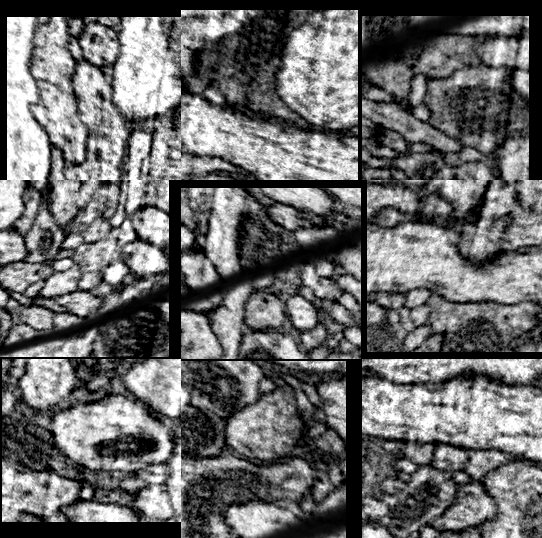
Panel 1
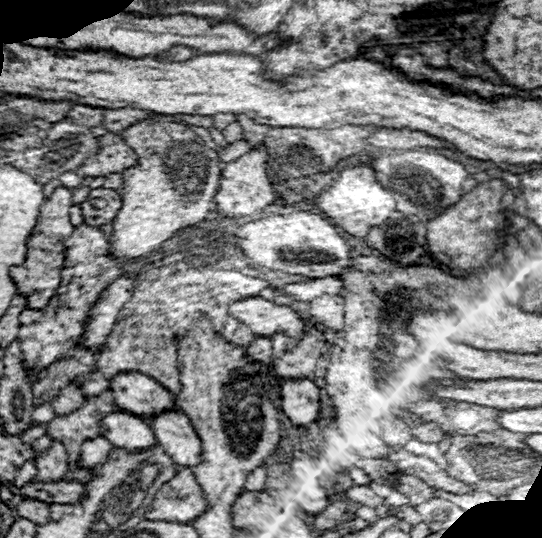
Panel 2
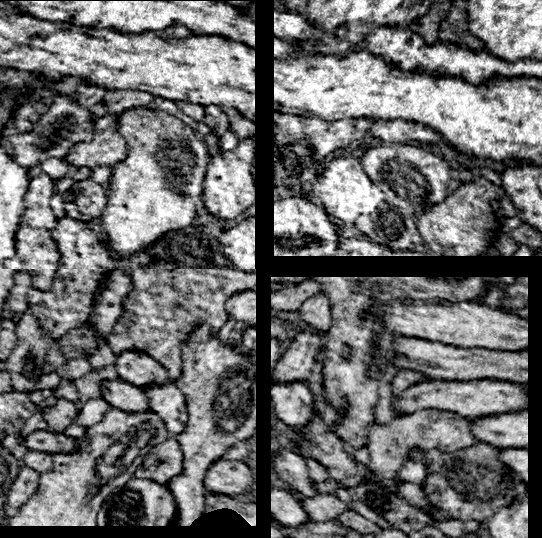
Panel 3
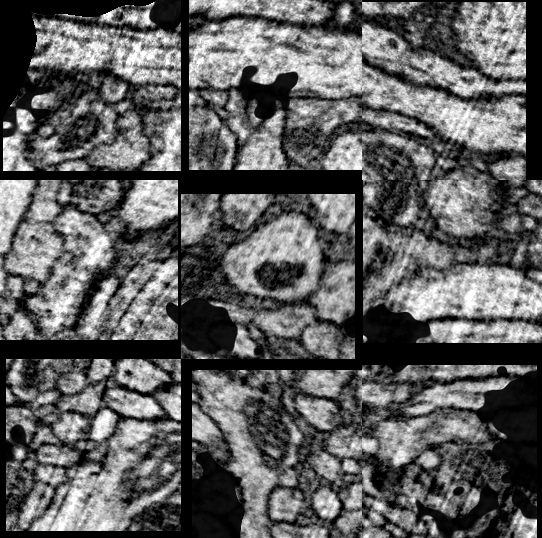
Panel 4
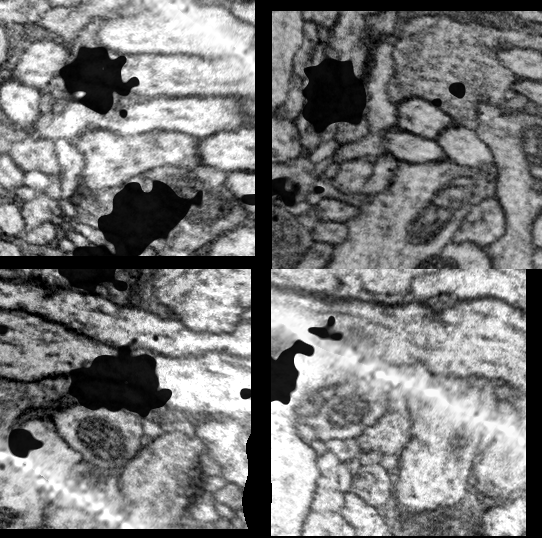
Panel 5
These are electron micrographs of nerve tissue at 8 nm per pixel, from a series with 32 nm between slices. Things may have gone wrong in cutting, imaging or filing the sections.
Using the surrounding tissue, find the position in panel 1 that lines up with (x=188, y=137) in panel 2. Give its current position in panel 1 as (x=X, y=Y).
(x=377, y=320)

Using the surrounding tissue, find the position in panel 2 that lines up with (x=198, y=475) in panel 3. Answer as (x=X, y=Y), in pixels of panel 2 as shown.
(x=222, y=509)

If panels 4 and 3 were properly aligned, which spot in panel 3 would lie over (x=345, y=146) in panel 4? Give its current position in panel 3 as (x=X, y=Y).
(x=336, y=170)

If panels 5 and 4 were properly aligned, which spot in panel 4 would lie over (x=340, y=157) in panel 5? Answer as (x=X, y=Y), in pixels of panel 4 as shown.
(x=57, y=406)

